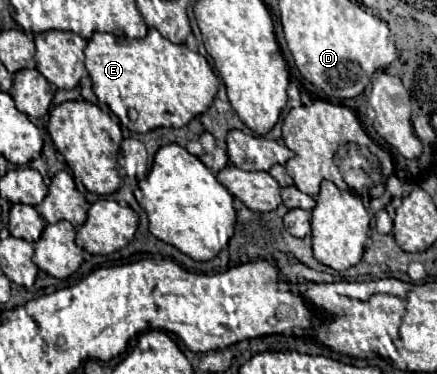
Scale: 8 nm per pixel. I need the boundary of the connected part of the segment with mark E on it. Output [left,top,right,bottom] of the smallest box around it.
[85,28,219,134]

